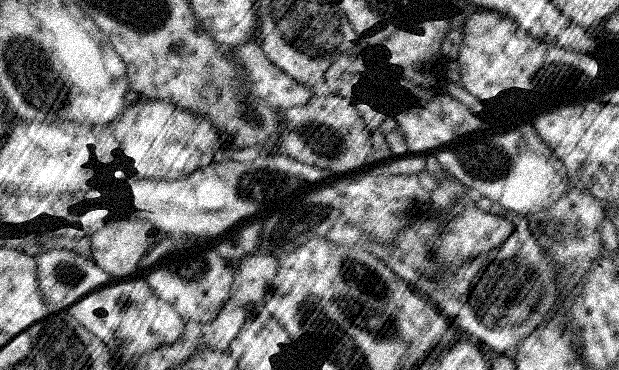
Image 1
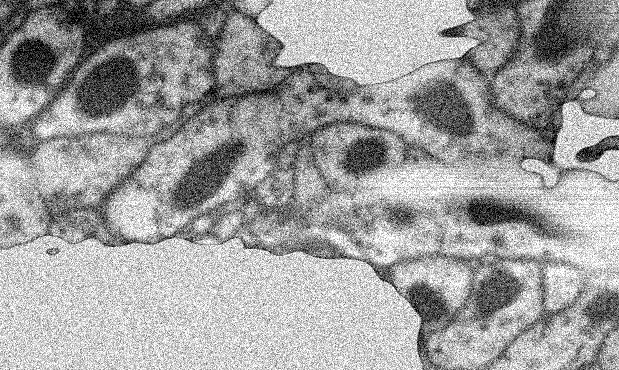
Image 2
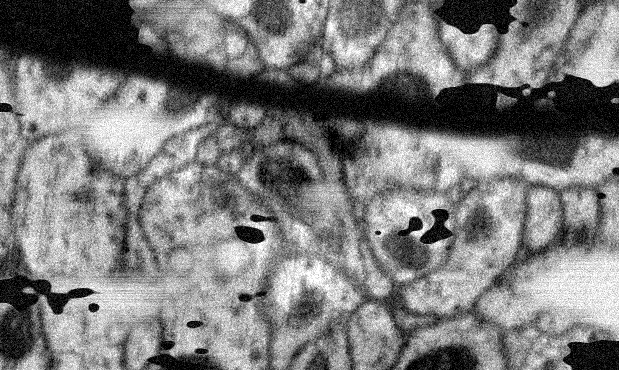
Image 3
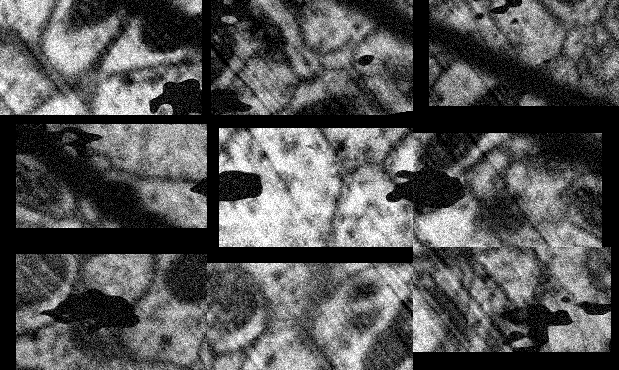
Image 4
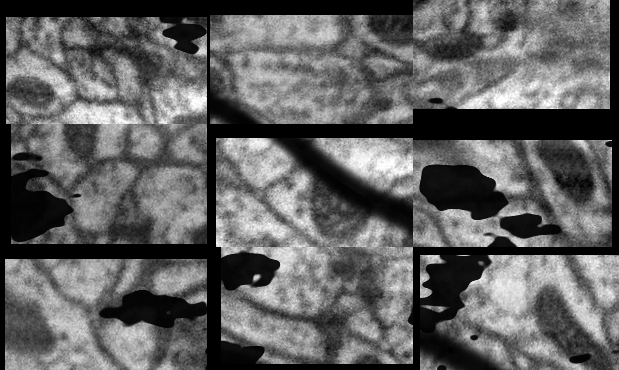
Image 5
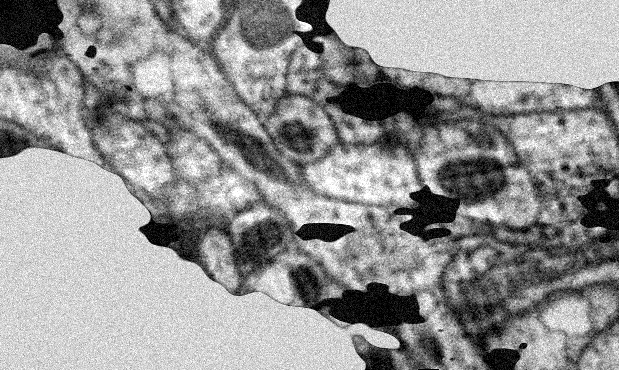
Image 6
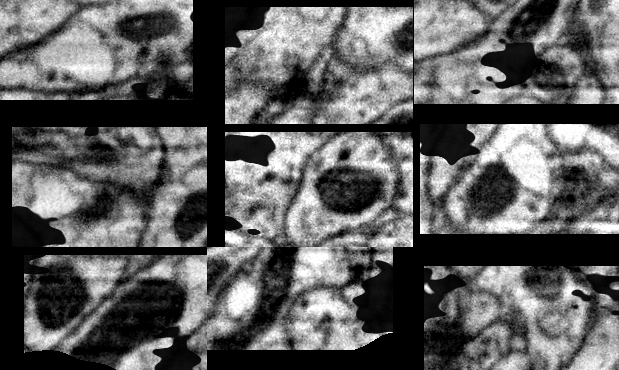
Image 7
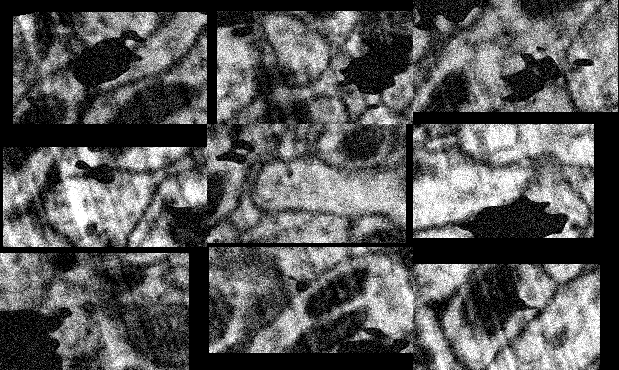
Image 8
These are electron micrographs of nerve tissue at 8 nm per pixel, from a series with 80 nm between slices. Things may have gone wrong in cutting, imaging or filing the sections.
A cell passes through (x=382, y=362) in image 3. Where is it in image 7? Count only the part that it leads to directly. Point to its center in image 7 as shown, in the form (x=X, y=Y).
(x=333, y=342)

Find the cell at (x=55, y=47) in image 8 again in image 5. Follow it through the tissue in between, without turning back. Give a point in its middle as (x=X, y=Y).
(x=362, y=323)

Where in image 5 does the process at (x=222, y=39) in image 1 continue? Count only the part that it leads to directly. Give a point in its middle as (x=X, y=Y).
(x=133, y=337)

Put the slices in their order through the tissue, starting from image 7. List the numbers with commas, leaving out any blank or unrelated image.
7, 6, 5, 8, 1, 4, 2, 3

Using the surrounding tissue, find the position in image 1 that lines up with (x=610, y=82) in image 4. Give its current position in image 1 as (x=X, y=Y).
(x=330, y=86)

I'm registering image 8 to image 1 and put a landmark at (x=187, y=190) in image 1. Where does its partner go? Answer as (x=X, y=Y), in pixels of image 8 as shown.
(x=493, y=171)

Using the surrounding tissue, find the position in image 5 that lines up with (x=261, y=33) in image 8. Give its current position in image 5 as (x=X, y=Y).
(x=140, y=180)

